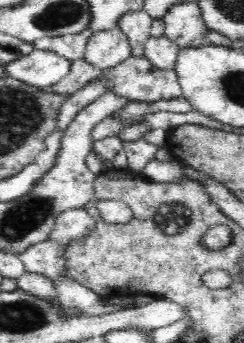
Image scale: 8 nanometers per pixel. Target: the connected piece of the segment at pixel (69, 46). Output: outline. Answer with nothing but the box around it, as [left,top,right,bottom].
[32,29,92,61]

